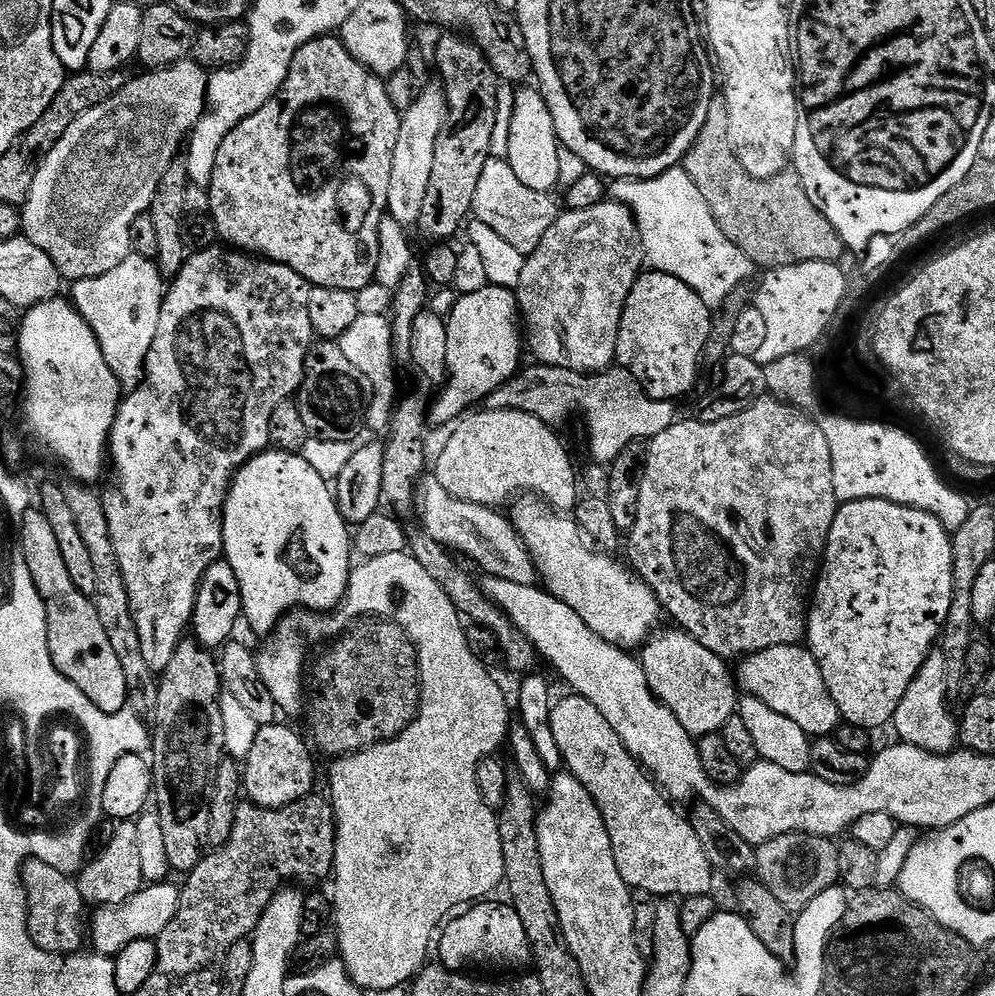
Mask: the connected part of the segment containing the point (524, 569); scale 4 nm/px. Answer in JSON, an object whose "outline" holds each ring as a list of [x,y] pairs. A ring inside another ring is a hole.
{"outline":[[[451,499],[449,505],[436,502],[425,512],[422,527],[430,537],[445,549],[472,560],[491,579],[517,582],[519,585],[537,583],[536,564],[507,515],[502,516],[502,512],[495,508],[484,507],[478,503],[466,503],[462,500]]]}

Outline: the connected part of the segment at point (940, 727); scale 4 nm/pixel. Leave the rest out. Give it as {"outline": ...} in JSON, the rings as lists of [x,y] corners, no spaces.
{"outline":[[[940,650],[932,651],[918,670],[914,682],[910,682],[902,702],[898,702],[898,710],[892,715],[891,727],[896,728],[897,734],[900,735],[897,737],[903,743],[913,744],[915,748],[937,754],[947,754],[957,747],[956,720],[947,708],[947,678],[947,660],[944,653]]]}

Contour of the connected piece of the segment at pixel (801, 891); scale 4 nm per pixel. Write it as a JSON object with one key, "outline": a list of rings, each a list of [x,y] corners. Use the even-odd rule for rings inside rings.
{"outline":[[[787,832],[772,836],[759,845],[754,852],[754,861],[759,879],[786,906],[789,912],[799,914],[822,890],[837,887],[839,874],[839,847],[827,836],[811,836],[805,832]]]}

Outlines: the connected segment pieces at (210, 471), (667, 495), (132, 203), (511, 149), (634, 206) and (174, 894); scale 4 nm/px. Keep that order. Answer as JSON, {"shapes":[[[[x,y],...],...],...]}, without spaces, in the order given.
{"shapes":[[[[213,246],[203,250],[196,250],[187,257],[184,265],[181,266],[181,270],[174,279],[171,281],[170,287],[164,294],[164,305],[160,311],[160,317],[158,318],[158,334],[154,334],[154,346],[150,346],[150,354],[148,355],[148,362],[144,366],[142,373],[142,381],[144,385],[141,386],[137,392],[132,392],[123,397],[120,405],[120,410],[116,414],[116,421],[112,427],[112,435],[110,437],[110,464],[116,467],[116,488],[117,492],[104,492],[102,499],[105,508],[106,521],[109,523],[109,536],[113,542],[114,554],[117,555],[118,564],[121,566],[122,574],[125,578],[126,590],[129,594],[129,605],[132,607],[133,620],[137,626],[138,638],[141,639],[141,654],[143,661],[149,667],[149,670],[153,674],[163,674],[165,670],[170,666],[170,662],[174,658],[174,654],[178,650],[180,641],[185,639],[186,633],[189,631],[192,623],[192,610],[196,605],[196,590],[200,586],[200,579],[204,577],[204,572],[210,567],[211,564],[215,564],[218,557],[221,555],[224,547],[224,525],[222,523],[222,512],[224,506],[224,497],[232,483],[232,477],[236,475],[236,470],[241,468],[246,461],[252,459],[254,456],[260,455],[265,451],[270,444],[270,418],[274,414],[274,410],[284,400],[291,400],[300,391],[300,383],[304,381],[304,363],[308,357],[308,349],[312,347],[314,343],[314,333],[310,326],[310,310],[308,309],[308,294],[310,291],[310,285],[308,281],[302,279],[301,276],[294,270],[290,270],[290,266],[282,266],[281,264],[275,264],[273,260],[265,260],[263,258],[253,258],[251,255],[245,254],[239,250],[229,250],[224,246]]],[[[761,398],[744,408],[738,414],[721,420],[681,419],[670,425],[662,434],[652,437],[646,448],[646,459],[639,477],[640,501],[636,507],[636,521],[632,531],[627,533],[628,556],[631,567],[640,579],[651,587],[660,607],[673,616],[675,623],[689,636],[695,638],[706,650],[715,656],[743,658],[756,652],[765,652],[774,646],[800,644],[808,630],[810,593],[818,576],[818,569],[824,559],[824,549],[828,546],[830,526],[834,526],[838,501],[834,494],[832,477],[832,455],[826,442],[826,434],[819,423],[801,409],[794,408],[783,400]]],[[[191,58],[143,74],[137,80],[129,79],[126,87],[106,102],[83,112],[64,131],[46,159],[40,161],[30,194],[22,205],[23,235],[52,259],[65,281],[101,276],[129,256],[131,224],[151,209],[166,170],[181,155],[180,143],[185,143],[203,114],[216,108],[208,99],[209,73]]],[[[521,87],[517,91],[521,92],[517,94],[516,101],[512,104],[512,121],[508,124],[508,153],[506,153],[506,159],[509,166],[514,170],[514,174],[518,174],[518,182],[522,182],[522,186],[530,186],[530,190],[551,193],[559,182],[558,152],[562,145],[556,136],[554,118],[546,106],[544,95],[541,94],[539,87],[528,87]]],[[[677,166],[649,180],[612,180],[610,196],[616,203],[625,204],[636,217],[647,267],[686,282],[708,308],[718,309],[736,286],[753,279],[752,259],[726,238],[710,206],[706,206],[706,198],[702,198],[702,190],[694,186],[683,167]]],[[[171,882],[149,883],[141,888],[138,894],[134,894],[124,904],[115,906],[100,906],[95,909],[96,917],[90,920],[90,944],[92,944],[97,953],[101,956],[114,958],[126,946],[130,946],[130,942],[135,940],[156,940],[162,934],[162,930],[166,930],[166,926],[170,926],[170,922],[174,918],[174,914],[178,914],[180,909],[180,893],[181,889],[176,888]]]]}

